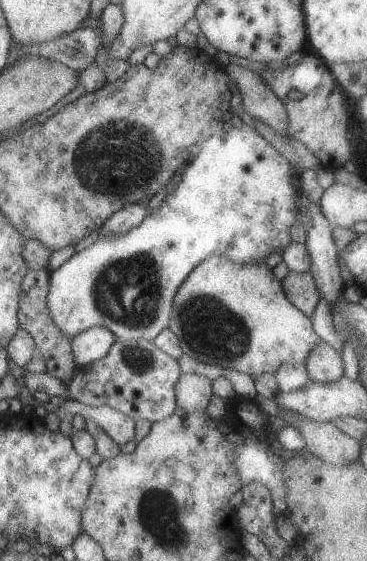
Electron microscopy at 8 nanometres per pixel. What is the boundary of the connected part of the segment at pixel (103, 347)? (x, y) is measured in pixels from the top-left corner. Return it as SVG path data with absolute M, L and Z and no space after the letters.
M102 326L93 327L77 335L71 341L78 366L76 369L79 371L81 366L104 359L116 342L116 336Z

